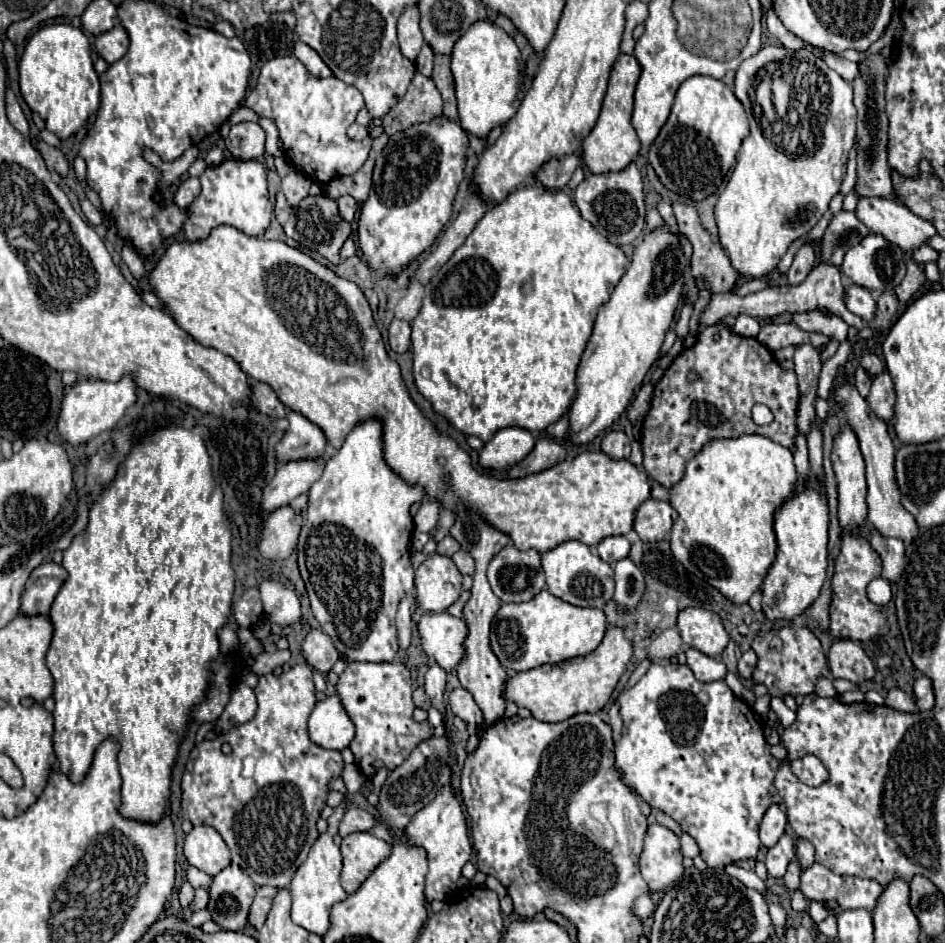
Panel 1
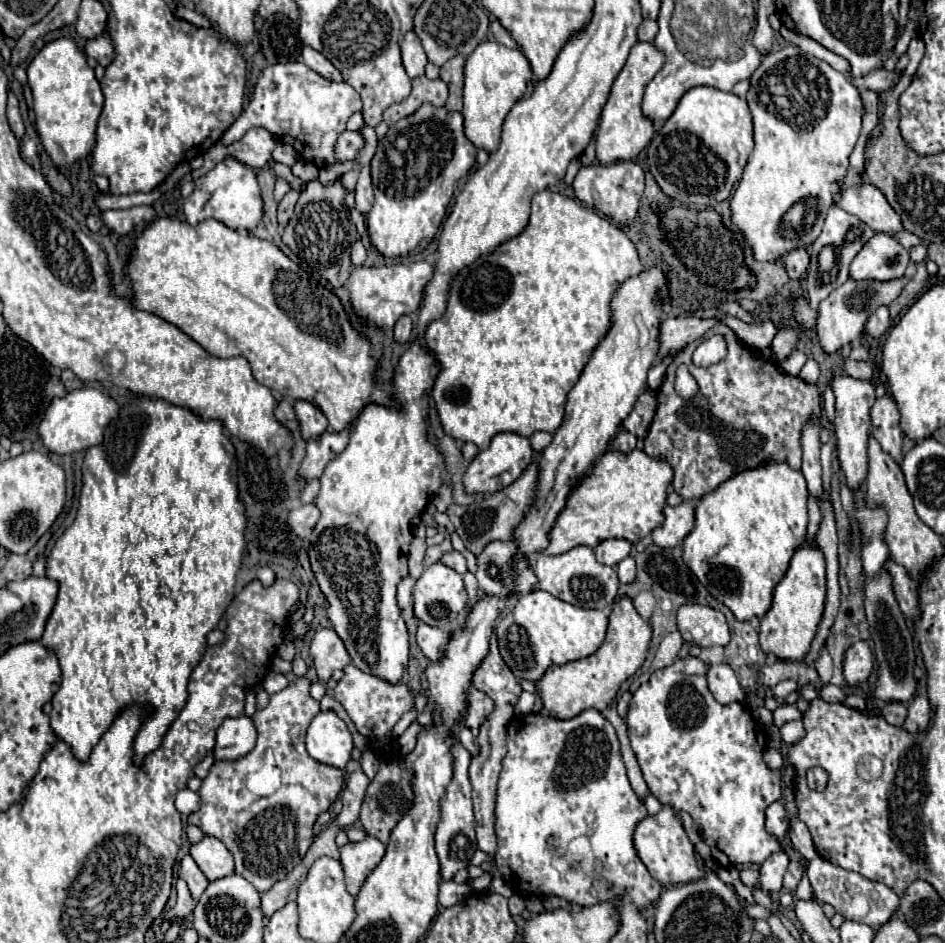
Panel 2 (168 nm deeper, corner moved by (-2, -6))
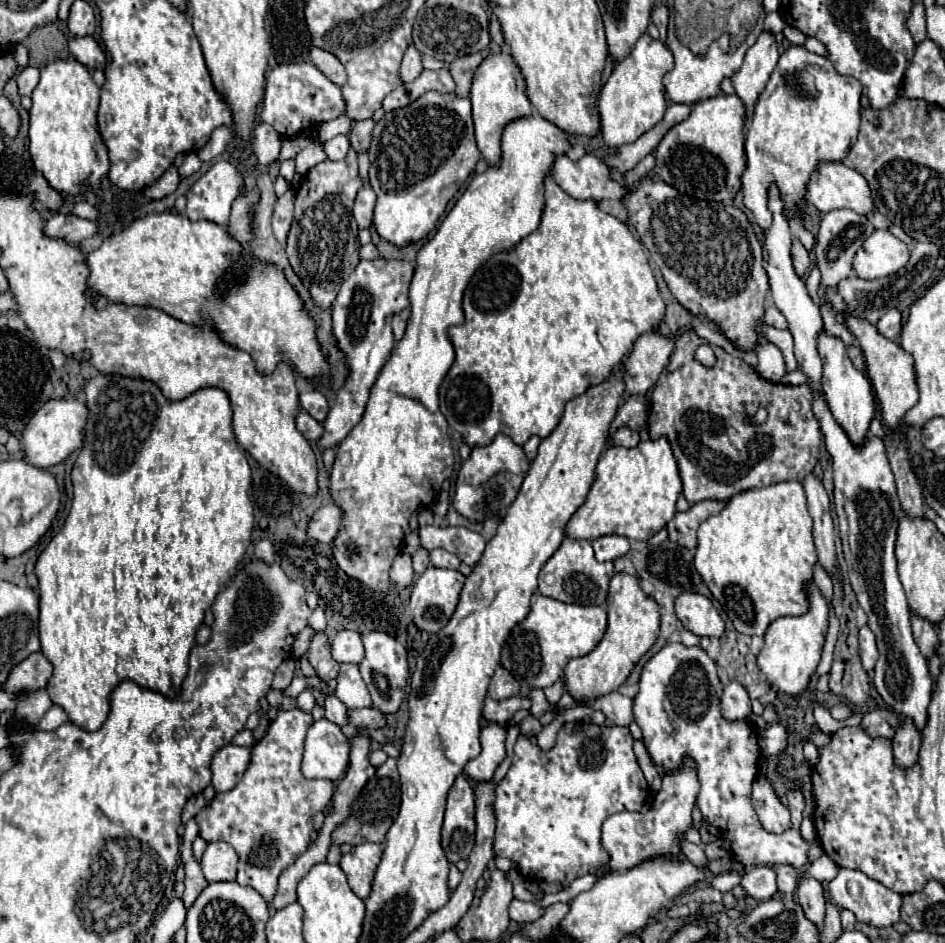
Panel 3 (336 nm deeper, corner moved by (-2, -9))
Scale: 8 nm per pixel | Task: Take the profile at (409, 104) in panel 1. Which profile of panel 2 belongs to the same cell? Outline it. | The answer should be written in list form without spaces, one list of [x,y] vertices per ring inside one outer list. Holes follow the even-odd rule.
[[[418,76],[412,80],[412,92],[404,102],[392,104],[384,110],[384,122],[394,124],[400,118],[406,118],[414,114],[424,102],[430,102],[434,106],[444,106],[448,98],[448,86],[444,80],[436,78],[430,80],[426,76]]]

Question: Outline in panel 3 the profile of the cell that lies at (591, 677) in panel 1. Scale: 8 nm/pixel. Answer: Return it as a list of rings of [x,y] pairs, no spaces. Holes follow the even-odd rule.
[[[616,573],[610,581],[610,591],[606,597],[606,611],[608,611],[608,629],[604,639],[584,657],[572,659],[564,667],[564,689],[576,701],[584,699],[598,699],[614,689],[618,689],[640,661],[642,655],[654,645],[660,627],[660,613],[654,599],[646,597],[638,587],[638,579],[634,575]]]

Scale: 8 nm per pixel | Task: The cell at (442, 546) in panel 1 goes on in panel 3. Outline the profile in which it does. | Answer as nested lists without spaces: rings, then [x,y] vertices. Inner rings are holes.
[[[422,547],[422,549],[418,549],[418,551],[412,555],[412,561],[414,561],[414,571],[416,571],[416,575],[420,575],[420,573],[430,565],[430,553]]]

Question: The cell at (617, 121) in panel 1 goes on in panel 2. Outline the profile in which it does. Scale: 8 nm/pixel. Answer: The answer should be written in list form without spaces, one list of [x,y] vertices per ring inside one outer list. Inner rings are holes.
[[[638,42],[622,68],[622,72],[616,76],[610,96],[602,108],[598,130],[596,130],[596,156],[600,164],[612,164],[618,160],[632,160],[636,158],[652,140],[654,124],[650,118],[642,114],[642,94],[646,84],[654,78],[654,74],[664,66],[666,58],[662,50],[656,50],[652,42]]]

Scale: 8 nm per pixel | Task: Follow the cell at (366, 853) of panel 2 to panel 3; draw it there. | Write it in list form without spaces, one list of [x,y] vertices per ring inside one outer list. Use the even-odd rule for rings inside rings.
[[[360,843],[350,853],[342,855],[340,867],[348,877],[350,889],[360,897],[366,899],[372,887],[374,871],[380,863],[382,847],[378,843]]]

